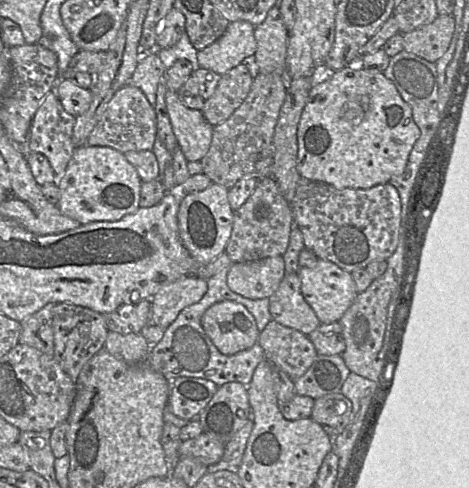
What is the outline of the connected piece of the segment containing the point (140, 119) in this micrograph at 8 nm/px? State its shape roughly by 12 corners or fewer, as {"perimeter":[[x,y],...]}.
{"perimeter":[[127,84],[84,144],[151,150],[154,106]]}

